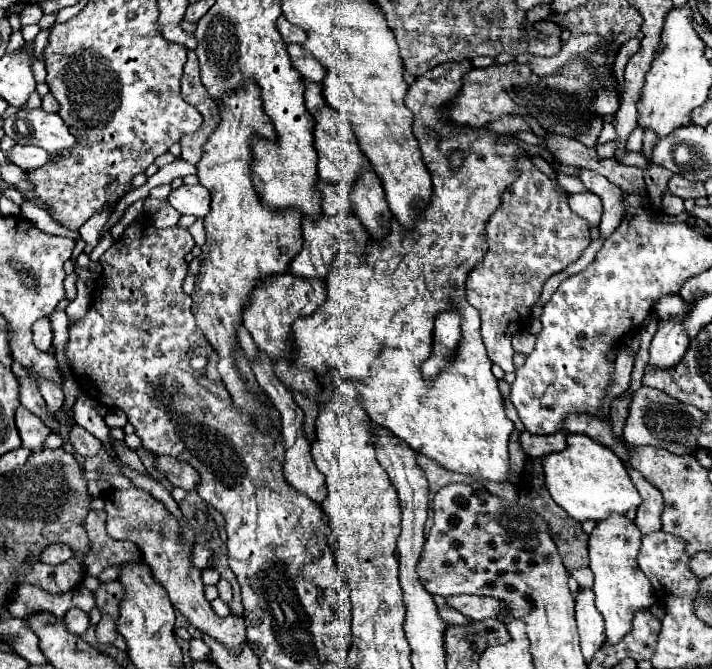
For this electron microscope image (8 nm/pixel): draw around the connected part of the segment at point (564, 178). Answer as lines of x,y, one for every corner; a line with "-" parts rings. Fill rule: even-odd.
556,171
556,176
558,178
559,185
569,194
576,194
588,191
579,177
568,176
558,171

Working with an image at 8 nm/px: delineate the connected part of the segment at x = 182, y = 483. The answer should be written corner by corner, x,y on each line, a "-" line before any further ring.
172,456
156,458
156,468
162,470
174,486
184,488
186,492
196,490
198,482
200,482
200,474
194,470
192,464
188,464
184,460
178,460
178,458
172,458

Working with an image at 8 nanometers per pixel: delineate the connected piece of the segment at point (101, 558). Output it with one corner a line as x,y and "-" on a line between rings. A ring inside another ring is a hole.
92,510
86,516
86,532
90,536
90,552
82,560
90,576
98,576
104,568
114,564
128,564
140,560
140,550
134,542
118,542
106,534
106,510

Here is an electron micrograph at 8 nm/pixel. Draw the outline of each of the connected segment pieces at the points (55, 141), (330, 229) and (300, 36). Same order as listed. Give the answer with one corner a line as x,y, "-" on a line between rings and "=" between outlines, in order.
20,108
14,116
4,120
4,132
16,144
40,146
48,152
60,152
78,144
58,114
42,112
42,108
=
322,216
320,220
302,220
302,234
304,234
304,246
298,256
290,262
290,274
302,276
304,280
310,278
328,278
330,274
330,258
334,258
334,264
338,260
338,252
352,250
356,256
364,256
364,248
368,244
366,230
356,220
356,216
=
284,16
278,18
278,30
280,30
280,34
282,34
282,38
284,38
286,44
304,44
306,38
308,38
302,28
290,24

